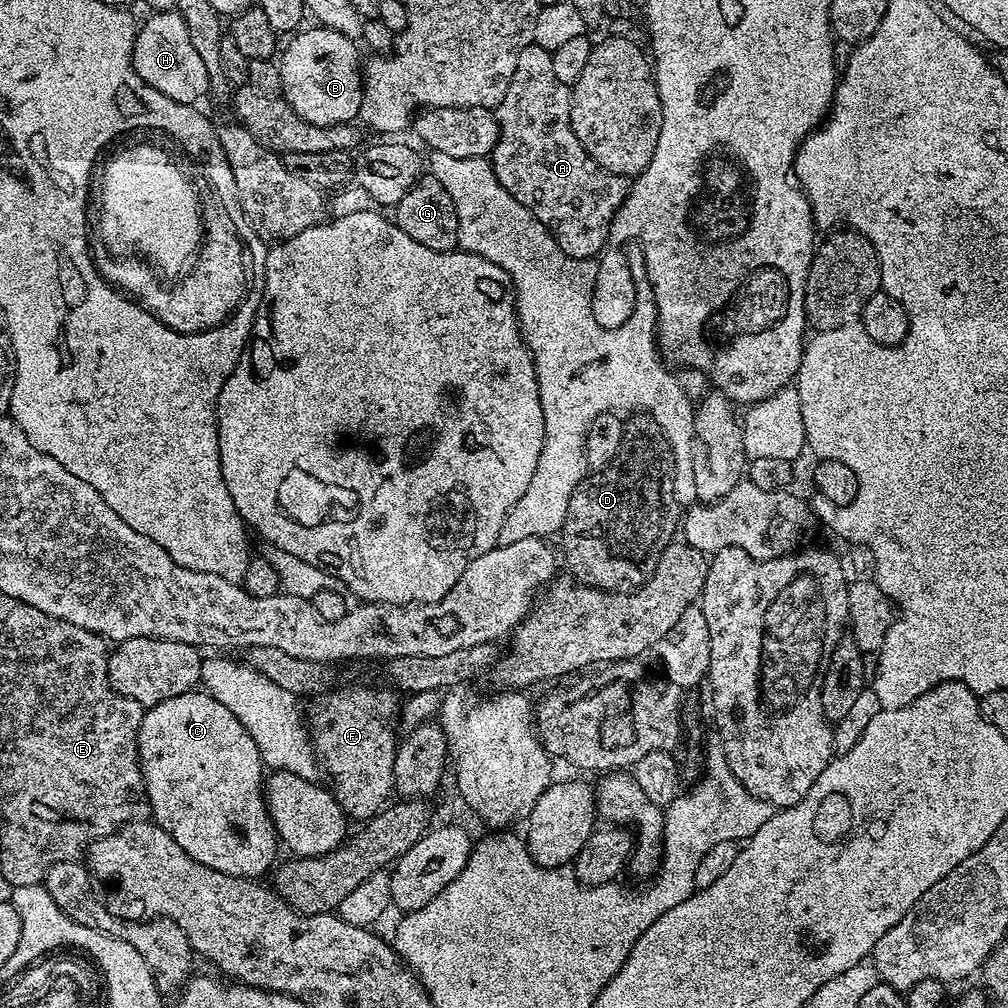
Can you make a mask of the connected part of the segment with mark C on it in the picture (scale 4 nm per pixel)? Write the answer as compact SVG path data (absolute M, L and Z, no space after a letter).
M193 690L186 694L178 694L178 698L166 698L166 702L158 702L153 708L147 709L142 718L142 726L138 730L138 754L140 769L144 775L144 790L148 794L147 807L150 812L152 808L151 815L155 823L159 824L162 830L166 830L166 834L170 834L170 838L174 838L174 842L178 842L178 846L182 846L182 850L186 850L186 854L194 858L194 862L202 862L202 866L210 866L210 870L218 870L222 874L249 878L263 877L263 872L268 867L273 867L272 859L276 856L276 848L278 849L278 837L264 795L266 765L261 760L258 746L254 738L250 738L246 726L242 726L242 722L238 722L238 718L234 718L234 714L230 714L230 710L222 706L222 702L218 702L203 690Z

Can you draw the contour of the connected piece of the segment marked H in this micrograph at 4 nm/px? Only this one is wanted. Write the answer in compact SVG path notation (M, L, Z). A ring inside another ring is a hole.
M155 12L137 29L135 46L132 48L132 65L136 73L154 86L159 95L169 97L173 103L199 103L212 88L209 71L206 64L198 55L198 50L191 45L190 34L179 12Z

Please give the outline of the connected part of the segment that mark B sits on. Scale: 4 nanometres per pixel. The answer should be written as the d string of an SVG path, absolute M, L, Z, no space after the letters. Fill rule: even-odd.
M311 27L297 31L284 57L279 57L282 98L303 120L318 126L355 121L362 102L362 59L356 53L357 41L329 28Z

